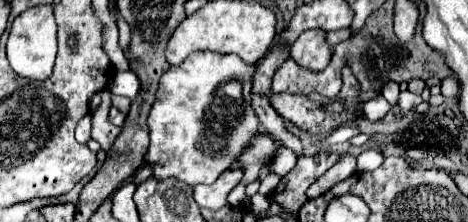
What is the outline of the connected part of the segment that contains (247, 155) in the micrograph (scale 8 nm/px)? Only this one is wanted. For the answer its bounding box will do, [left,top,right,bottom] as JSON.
[237,133,281,185]

